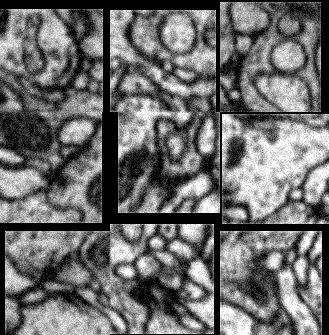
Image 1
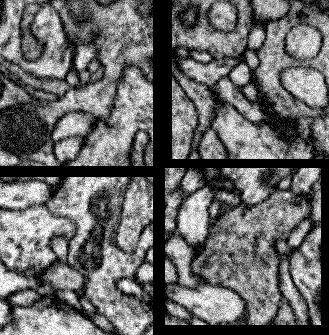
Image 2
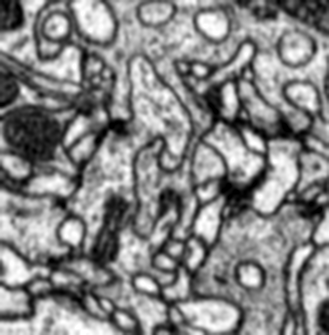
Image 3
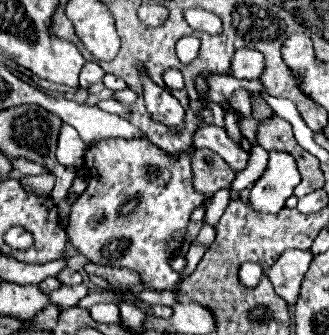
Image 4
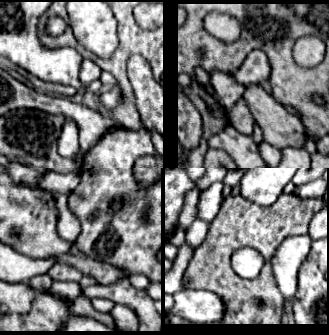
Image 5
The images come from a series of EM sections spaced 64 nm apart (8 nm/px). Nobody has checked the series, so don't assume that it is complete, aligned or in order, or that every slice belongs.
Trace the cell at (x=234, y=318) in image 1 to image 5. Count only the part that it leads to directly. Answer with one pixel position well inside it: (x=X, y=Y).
(x=199, y=306)

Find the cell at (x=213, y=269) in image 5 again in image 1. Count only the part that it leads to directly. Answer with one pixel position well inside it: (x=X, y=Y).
(x=233, y=275)

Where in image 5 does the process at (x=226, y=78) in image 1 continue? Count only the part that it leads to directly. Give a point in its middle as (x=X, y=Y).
(x=241, y=119)

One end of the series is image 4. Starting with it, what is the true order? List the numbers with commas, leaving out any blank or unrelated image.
4, 5, 3, 2, 1

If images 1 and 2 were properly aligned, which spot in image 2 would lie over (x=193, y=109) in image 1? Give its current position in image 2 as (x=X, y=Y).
(x=204, y=90)

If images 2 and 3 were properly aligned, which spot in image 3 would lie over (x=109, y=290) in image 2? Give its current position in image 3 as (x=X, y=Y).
(x=121, y=281)

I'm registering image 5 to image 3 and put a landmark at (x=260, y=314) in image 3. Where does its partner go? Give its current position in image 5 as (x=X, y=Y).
(x=257, y=302)

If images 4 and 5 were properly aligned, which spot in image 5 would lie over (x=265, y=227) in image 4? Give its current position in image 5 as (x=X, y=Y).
(x=262, y=215)

